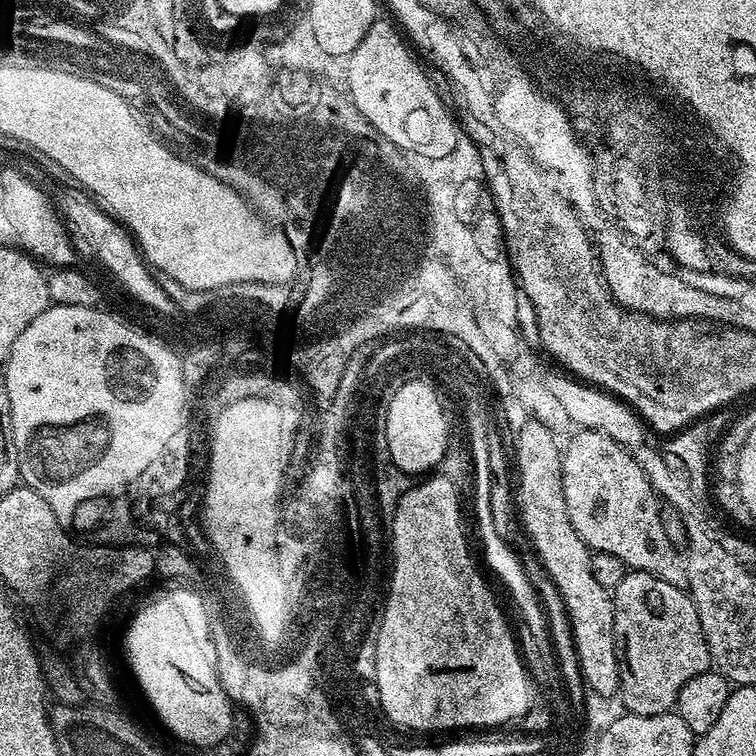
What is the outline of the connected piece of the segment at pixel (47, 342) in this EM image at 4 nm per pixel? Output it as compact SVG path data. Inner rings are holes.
M52 304L42 314L38 314L34 318L34 322L30 322L30 326L26 326L26 330L22 330L22 334L18 334L18 338L14 342L14 346L8 351L4 368L4 380L2 387L6 390L8 401L10 402L10 426L12 427L12 445L16 451L16 461L20 467L20 479L29 488L33 488L38 494L42 494L42 498L46 498L46 506L50 506L50 510L54 510L54 518L58 518L58 522L63 528L71 529L72 519L76 516L76 511L83 506L87 500L96 500L99 496L108 496L111 492L118 494L125 491L122 483L128 480L129 474L134 474L135 470L144 468L144 464L148 464L148 460L152 460L152 456L156 456L156 452L160 452L160 444L164 444L164 440L168 440L168 436L172 436L172 428L176 428L176 424L180 424L180 408L184 408L184 388L180 388L180 368L176 368L176 356L171 355L163 348L163 344L155 344L155 340L151 340L151 331L148 331L144 336L138 334L137 328L124 328L124 324L120 321L120 316L117 313L103 312L103 307L97 306L87 308L86 306L66 306L65 304Z

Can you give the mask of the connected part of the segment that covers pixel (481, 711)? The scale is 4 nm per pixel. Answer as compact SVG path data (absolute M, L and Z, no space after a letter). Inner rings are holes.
M429 475L421 479L421 484L413 486L409 492L405 491L397 502L396 512L393 514L391 528L392 558L398 565L398 574L394 578L392 597L386 600L382 615L375 629L376 641L376 682L378 694L381 698L381 706L389 721L401 724L404 728L421 728L424 732L432 732L435 728L468 728L481 726L488 728L491 721L507 719L507 716L515 716L522 712L529 698L526 698L528 690L520 690L520 667L524 665L522 658L512 660L512 641L510 627L504 620L500 620L500 608L492 604L492 592L484 588L484 580L476 573L476 564L468 557L468 540L464 537L464 524L460 521L460 496L447 475Z

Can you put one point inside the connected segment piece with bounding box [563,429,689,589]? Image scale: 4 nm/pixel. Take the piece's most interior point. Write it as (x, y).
(612, 505)

